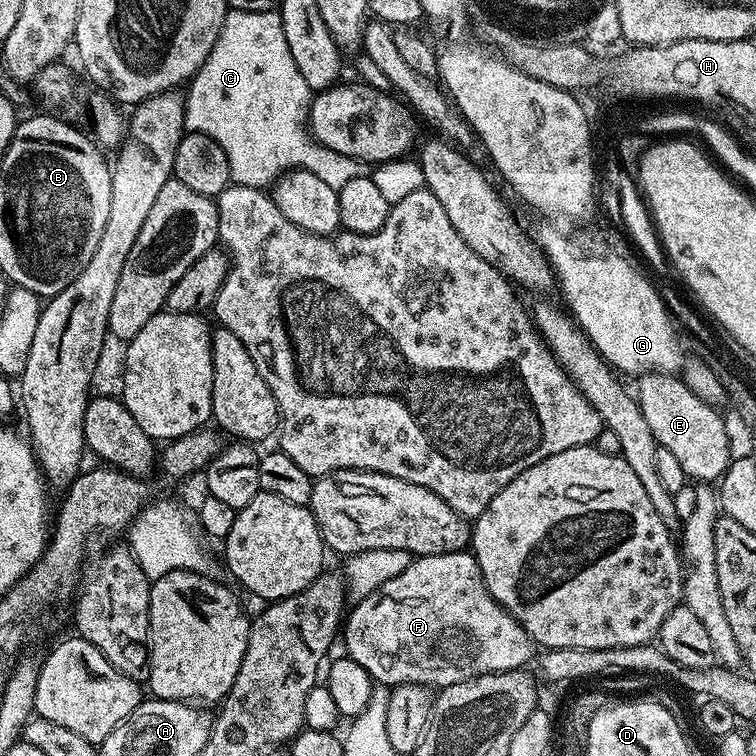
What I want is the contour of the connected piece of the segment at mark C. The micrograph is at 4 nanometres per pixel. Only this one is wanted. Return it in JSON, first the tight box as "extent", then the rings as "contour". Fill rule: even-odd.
{"extent":[184,11,365,190],"contour":[[[229,11],[214,50],[187,85],[188,96],[186,95],[184,100],[184,127],[188,132],[206,134],[214,138],[218,146],[222,146],[228,159],[232,180],[237,185],[267,189],[281,179],[280,172],[286,171],[288,164],[296,163],[297,169],[313,172],[315,176],[322,178],[322,182],[326,182],[326,186],[339,190],[354,178],[365,175],[365,165],[355,160],[353,156],[338,154],[334,150],[323,148],[312,139],[306,127],[310,107],[310,89],[306,86],[306,78],[302,78],[302,70],[298,70],[294,62],[294,54],[290,54],[290,46],[286,42],[286,30],[282,30],[279,11],[264,11]],[[256,160],[261,160],[264,164],[273,160],[277,169],[256,168]]]}

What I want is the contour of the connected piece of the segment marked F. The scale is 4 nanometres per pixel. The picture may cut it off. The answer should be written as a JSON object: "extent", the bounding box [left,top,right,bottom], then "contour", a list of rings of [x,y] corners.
{"extent":[342,551,534,690],"contour":[[[471,551],[435,552],[432,556],[415,557],[412,564],[406,566],[406,570],[402,570],[402,574],[398,574],[394,578],[382,582],[379,588],[371,589],[367,594],[361,596],[364,597],[357,602],[356,609],[354,609],[353,612],[351,609],[351,611],[347,613],[346,619],[342,624],[342,633],[344,632],[344,648],[348,651],[345,652],[347,659],[358,662],[358,666],[365,668],[368,675],[372,677],[377,685],[427,686],[429,689],[433,688],[432,690],[439,690],[454,686],[458,682],[466,682],[470,678],[481,676],[482,674],[490,674],[491,672],[510,672],[521,669],[524,666],[522,664],[526,663],[532,656],[532,648],[534,649],[532,637],[529,636],[527,630],[488,593],[488,588],[485,586],[482,577],[480,577],[480,567],[478,566],[478,562]]]}

